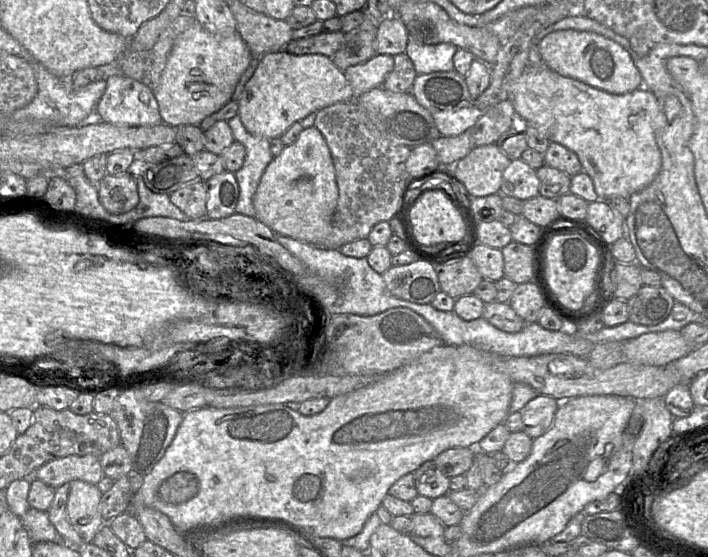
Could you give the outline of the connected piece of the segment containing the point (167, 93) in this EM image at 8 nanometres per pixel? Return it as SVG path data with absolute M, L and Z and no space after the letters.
M196 21L175 42L162 71L158 85L152 90L162 122L172 127L199 125L206 117L219 111L233 96L236 85L253 59L251 50L239 33L218 35L205 30Z

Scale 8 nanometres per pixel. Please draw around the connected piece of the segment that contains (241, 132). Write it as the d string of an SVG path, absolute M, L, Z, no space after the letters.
M239 115L227 123L232 130L234 140L246 149L243 166L235 173L240 191L236 213L255 217L253 197L266 168L273 160L271 140L249 133Z

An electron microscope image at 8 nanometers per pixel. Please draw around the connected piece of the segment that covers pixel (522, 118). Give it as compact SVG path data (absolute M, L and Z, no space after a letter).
M530 65L522 75L510 85L510 98L517 114L517 122L532 125L550 142L559 143L575 152L582 170L592 179L599 200L611 196L629 198L647 187L658 175L661 152L655 139L653 121L659 113L659 102L654 93L640 88L625 94L611 94L590 86L582 81L565 77L545 68Z

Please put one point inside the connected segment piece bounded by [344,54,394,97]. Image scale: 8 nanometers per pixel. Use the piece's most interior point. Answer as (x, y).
(363, 77)

